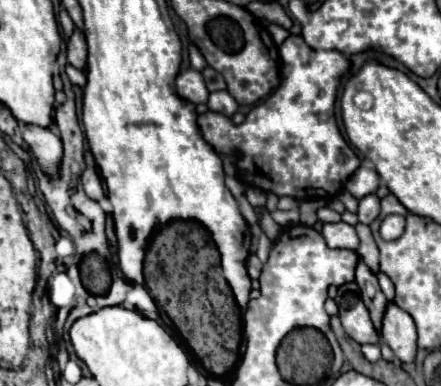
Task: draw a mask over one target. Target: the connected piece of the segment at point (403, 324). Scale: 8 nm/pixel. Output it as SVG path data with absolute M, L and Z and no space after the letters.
M388 303L388 311L384 313L382 339L402 363L412 363L416 359L418 343L414 319L406 311L400 311L396 303Z

